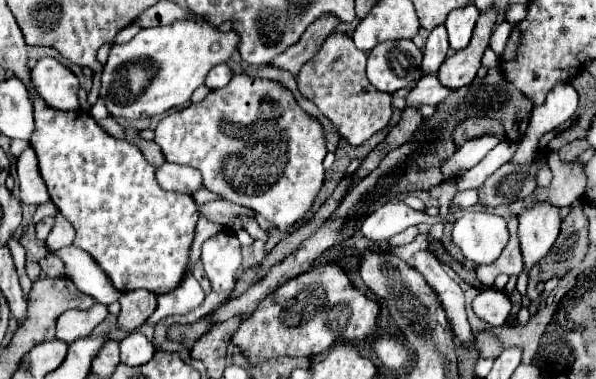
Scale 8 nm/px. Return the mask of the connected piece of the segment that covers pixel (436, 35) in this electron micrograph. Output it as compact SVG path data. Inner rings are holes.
M439 24L431 30L427 42L425 42L425 50L423 50L423 64L421 70L425 74L437 72L439 66L443 64L443 60L447 58L447 50L449 50L449 42L447 42L447 30L445 24Z

